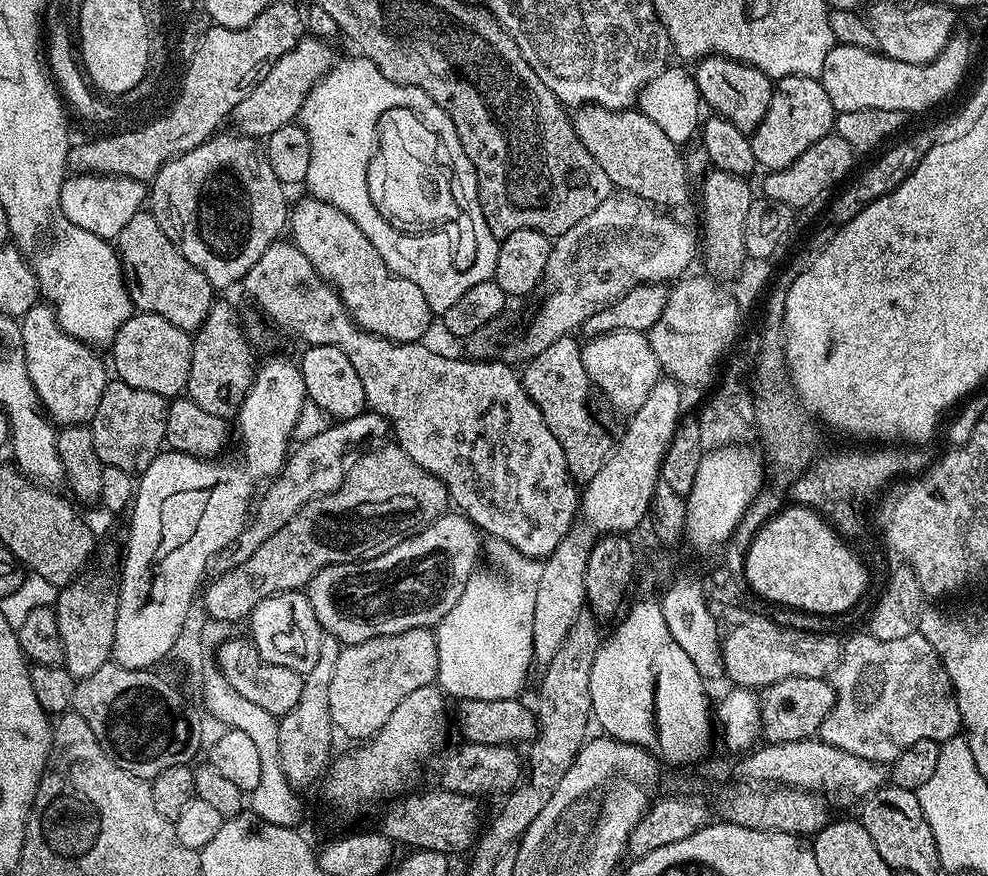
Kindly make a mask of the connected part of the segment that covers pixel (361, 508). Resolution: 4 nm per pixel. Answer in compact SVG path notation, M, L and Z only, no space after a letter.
M389 442L385 448L375 448L368 450L373 452L360 454L365 456L357 455L357 460L353 459L347 465L342 482L333 492L306 502L306 506L302 506L302 510L298 510L298 514L294 514L278 534L270 534L270 538L266 538L266 542L246 558L246 562L234 566L229 572L219 573L215 577L217 580L203 589L204 608L211 619L235 626L240 619L241 623L251 616L254 606L268 596L303 589L318 570L331 564L355 564L358 560L378 558L386 554L386 550L394 550L394 546L401 544L406 536L418 534L449 511L448 491L438 477L422 470L395 442Z

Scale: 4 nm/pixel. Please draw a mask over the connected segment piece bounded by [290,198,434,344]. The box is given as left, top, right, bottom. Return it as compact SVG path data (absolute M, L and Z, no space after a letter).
M315 198L307 199L300 200L297 204L295 201L291 209L291 243L295 244L298 250L302 250L306 258L310 258L310 266L314 266L320 277L338 293L340 301L351 314L352 321L365 332L392 340L396 344L414 344L423 341L428 327L434 320L434 314L426 302L426 294L422 294L422 290L418 290L418 286L410 282L410 278L402 278L397 272L391 272L386 262L382 262L382 254L378 254L378 250L370 246L370 238L366 238L366 234L362 234L362 230L354 226L352 219L342 214L342 210Z

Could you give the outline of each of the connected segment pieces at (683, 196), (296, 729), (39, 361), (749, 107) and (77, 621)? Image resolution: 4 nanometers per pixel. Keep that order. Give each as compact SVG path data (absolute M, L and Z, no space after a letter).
M593 104L577 107L572 125L594 162L606 170L613 189L634 194L660 210L680 208L687 202L690 173L685 153L646 114L635 107L617 110Z
M327 634L322 636L318 650L318 662L314 662L314 670L310 670L304 676L302 698L298 698L298 704L294 706L294 710L290 710L278 720L280 726L278 750L282 770L293 789L296 790L301 790L300 788L306 787L307 784L314 783L316 779L317 783L325 775L330 764L330 757L333 755L334 727L330 716L330 678L334 675L335 662L338 660L341 647L339 640Z
M38 302L28 313L19 317L26 366L30 382L40 399L41 409L57 425L88 424L102 402L102 390L110 379L109 369L96 357L95 347L75 340L62 330L56 311L47 302Z
M705 56L695 61L694 75L700 91L701 101L712 107L711 111L718 116L725 116L738 130L753 133L766 118L766 110L770 110L770 98L774 87L773 77L752 64L744 64L741 60L732 60L728 56Z
M92 576L89 580L77 578L71 584L63 585L57 591L56 621L58 622L58 634L62 642L62 654L64 655L62 666L77 682L90 678L94 670L102 670L104 664L113 659L116 647L116 601L118 599L117 589L104 576Z

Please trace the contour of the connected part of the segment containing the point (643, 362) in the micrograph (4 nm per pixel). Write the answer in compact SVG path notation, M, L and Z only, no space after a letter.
M618 330L593 336L587 343L580 350L582 366L586 366L586 374L592 379L595 391L600 391L618 411L625 414L640 409L650 390L654 390L654 386L662 379L660 363L648 344L647 335L634 330Z

